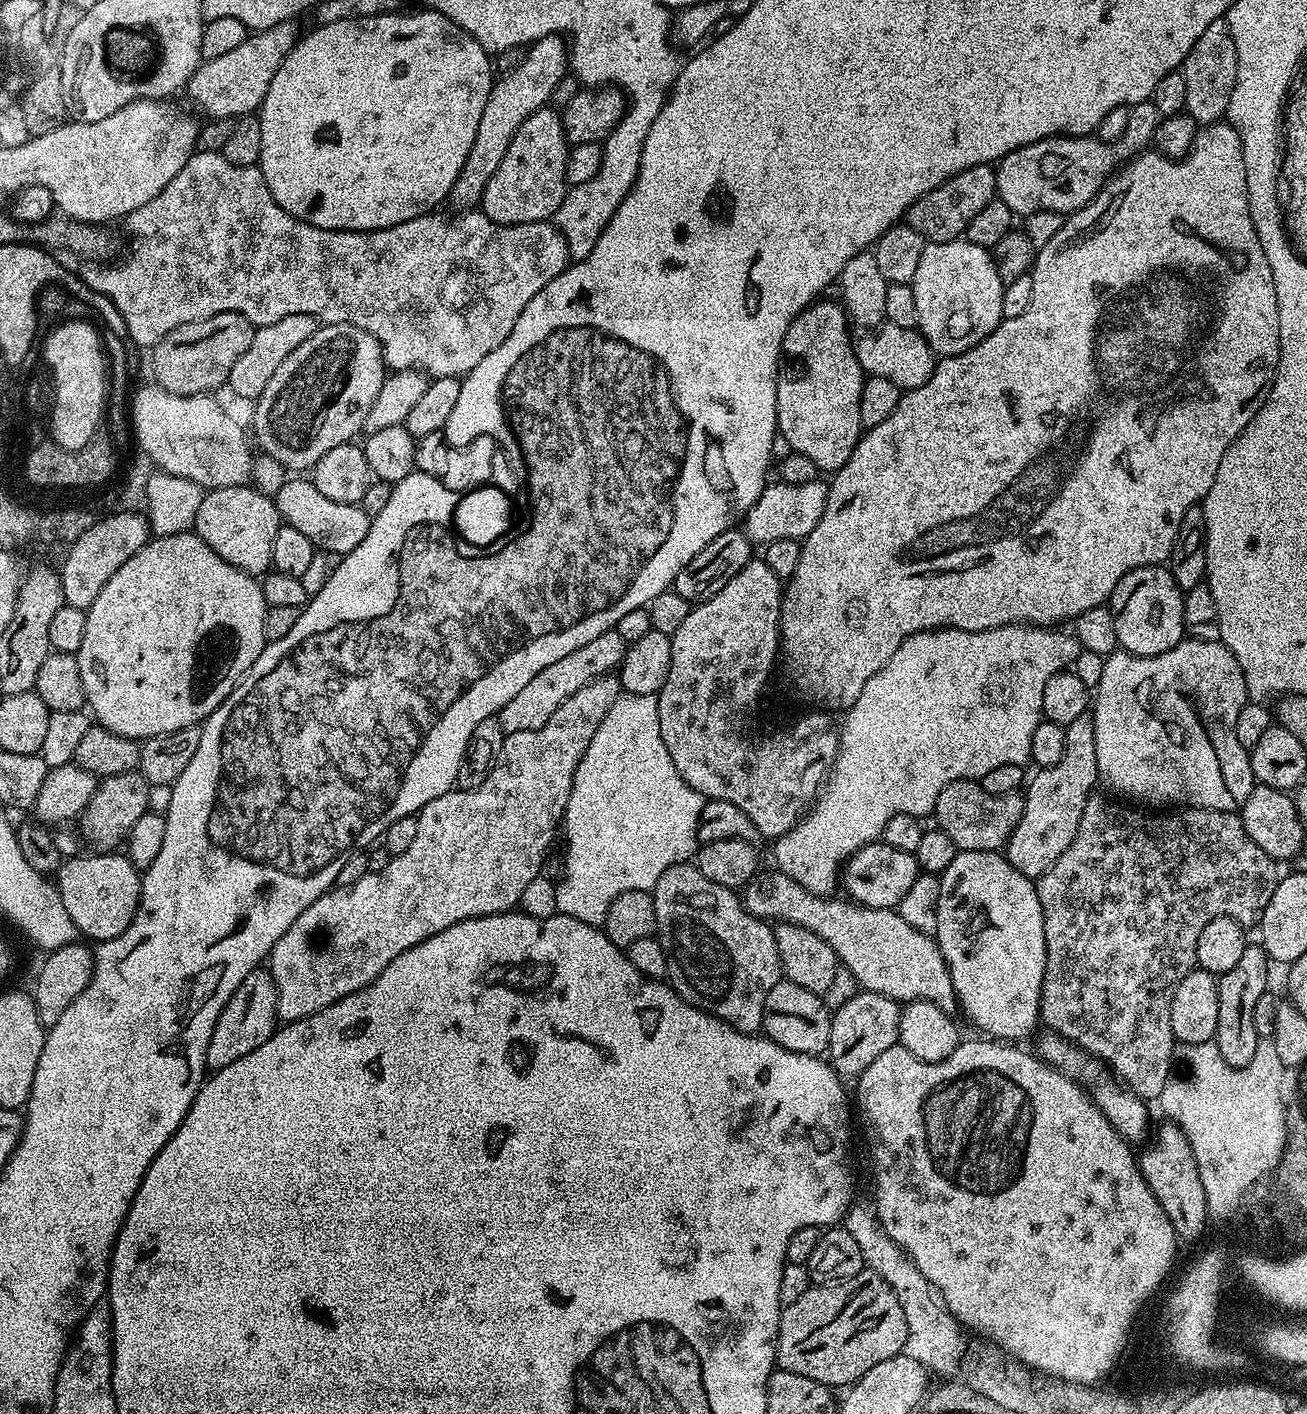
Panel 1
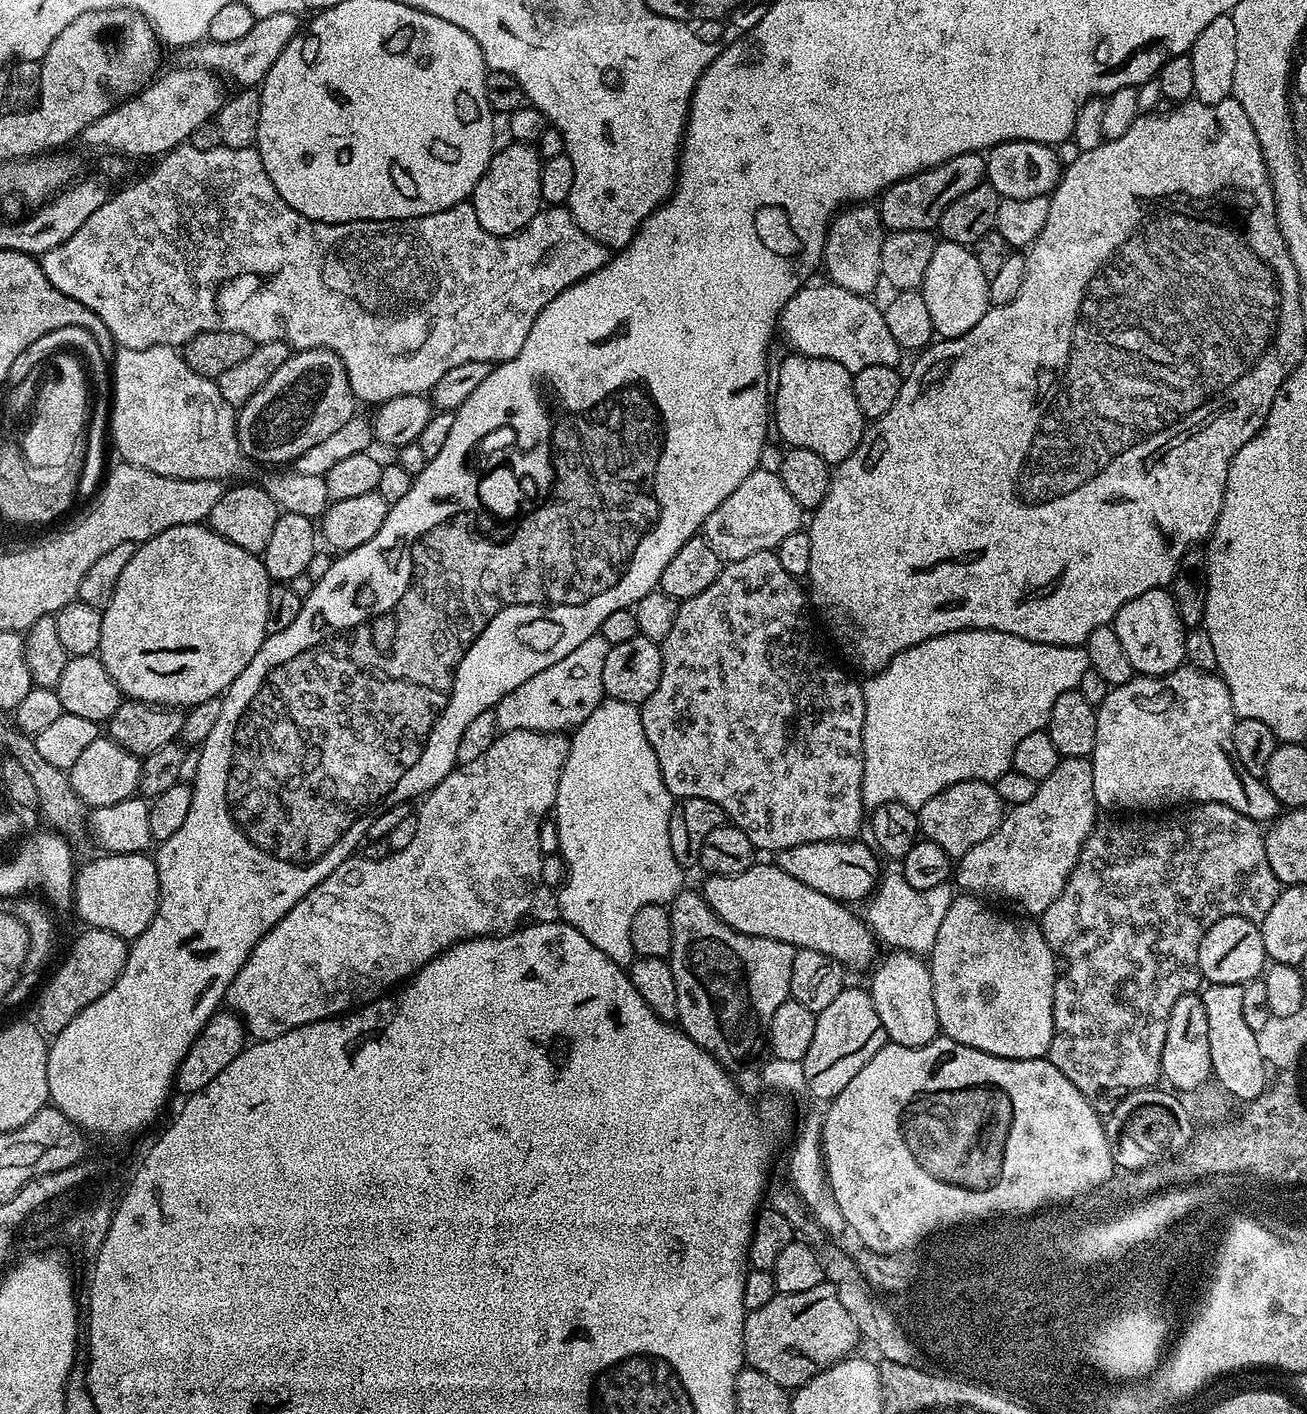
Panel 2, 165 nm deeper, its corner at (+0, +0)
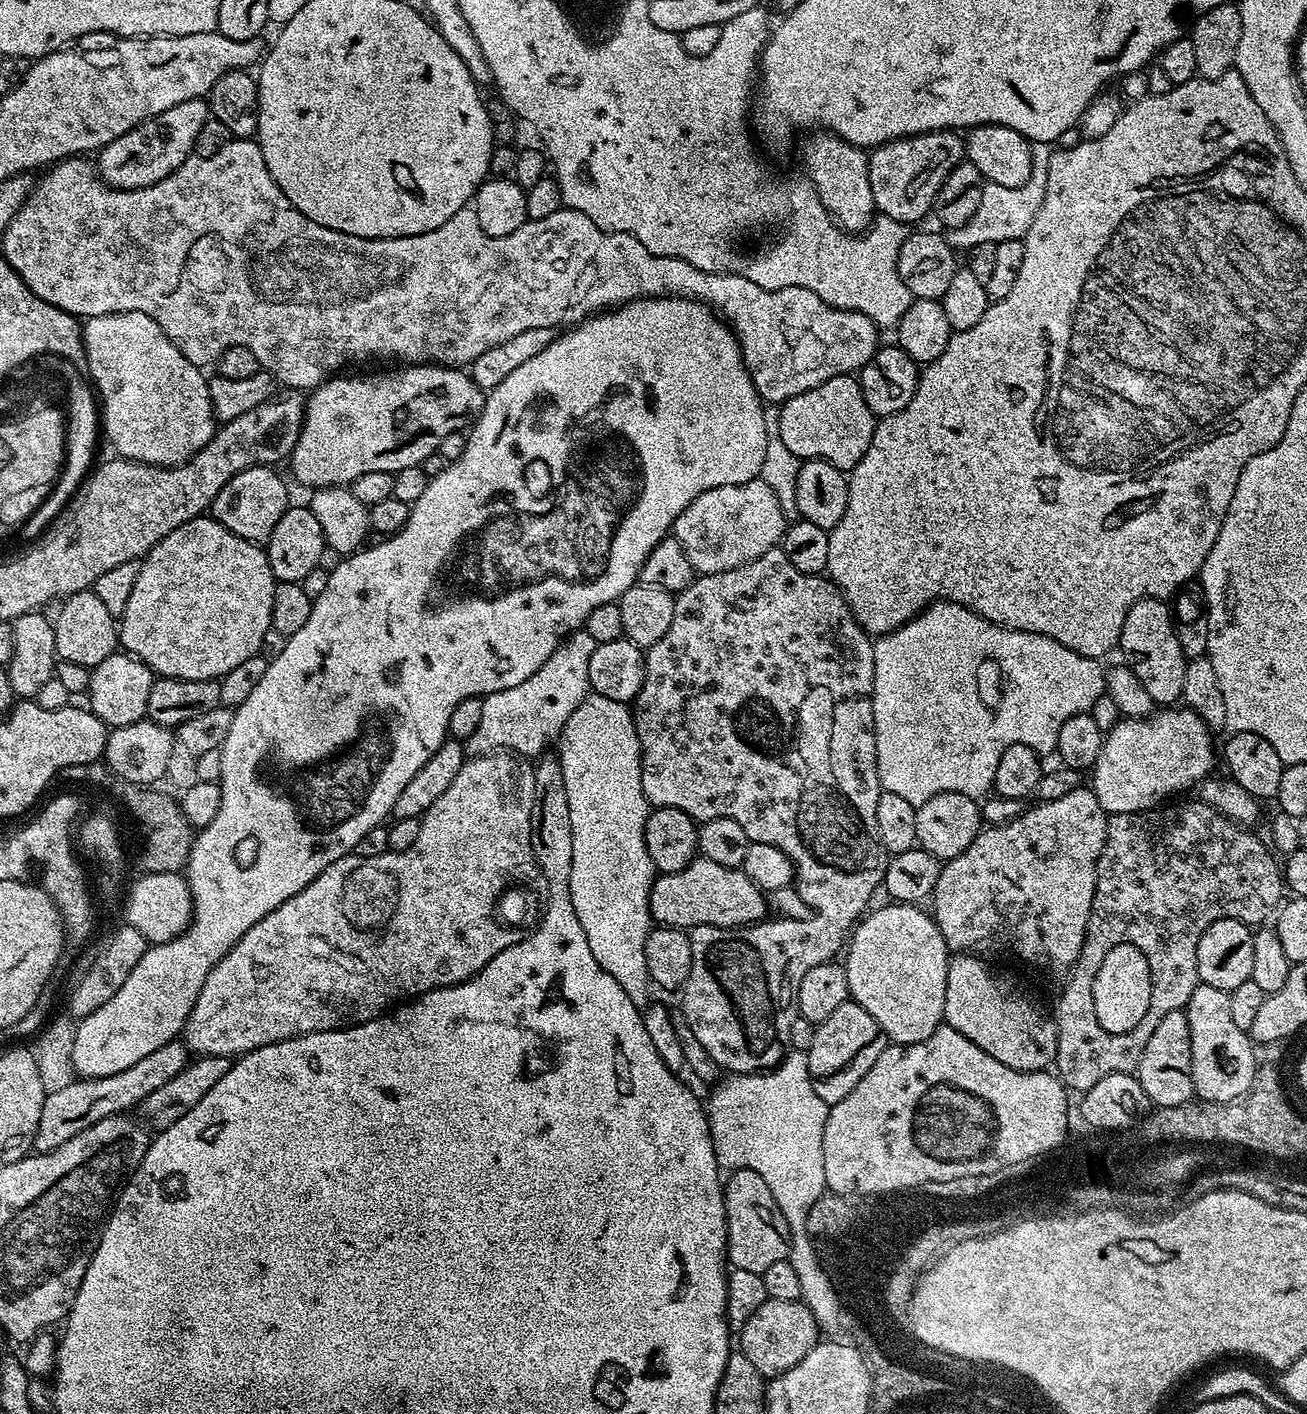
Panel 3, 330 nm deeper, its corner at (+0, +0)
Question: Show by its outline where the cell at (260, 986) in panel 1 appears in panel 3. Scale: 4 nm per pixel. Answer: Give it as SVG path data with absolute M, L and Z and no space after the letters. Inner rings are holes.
M175 1039L166 1046L158 1046L158 1050L146 1054L146 1058L134 1062L134 1066L118 1074L73 1078L62 1090L45 1095L42 1102L42 1118L38 1118L38 1130L32 1140L32 1148L37 1153L53 1152L70 1142L74 1134L82 1134L82 1130L102 1122L102 1118L118 1116L135 1109L146 1097L154 1094L158 1086L166 1086L166 1082L170 1082L170 1078L182 1071L189 1061L188 1045Z

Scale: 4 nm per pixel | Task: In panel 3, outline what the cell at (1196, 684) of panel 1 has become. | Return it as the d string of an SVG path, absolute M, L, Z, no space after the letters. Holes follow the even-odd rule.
M1164 706L1149 716L1136 719L1122 718L1105 735L1102 750L1090 769L1092 793L1109 814L1146 812L1163 805L1167 796L1184 792L1187 788L1195 789L1213 775L1212 763L1215 760L1217 763L1218 756L1212 753L1212 736L1213 733L1202 722L1202 718L1183 706Z

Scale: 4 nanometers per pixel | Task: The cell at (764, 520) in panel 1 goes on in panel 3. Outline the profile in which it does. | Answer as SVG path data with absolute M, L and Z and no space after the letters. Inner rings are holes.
M754 479L745 484L718 486L698 494L682 514L678 514L674 525L674 535L682 542L686 558L690 558L697 573L725 572L734 570L783 541L786 527L786 513L774 498L774 490L766 486L762 479Z

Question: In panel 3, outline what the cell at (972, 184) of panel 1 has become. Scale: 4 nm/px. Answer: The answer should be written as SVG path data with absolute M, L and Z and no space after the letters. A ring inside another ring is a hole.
M959 131L923 132L917 136L903 136L900 140L891 140L879 144L868 152L868 173L870 174L870 194L874 194L876 211L881 217L896 220L905 226L911 226L915 220L933 211L940 187L946 182L954 166L965 163L966 140Z

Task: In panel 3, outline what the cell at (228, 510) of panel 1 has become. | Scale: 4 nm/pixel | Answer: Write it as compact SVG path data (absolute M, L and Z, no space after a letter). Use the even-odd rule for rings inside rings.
M261 466L234 474L234 478L218 490L218 498L214 498L210 509L212 519L226 526L230 534L238 534L238 538L249 540L251 544L267 545L270 534L274 534L274 526L278 526L278 518L282 518L290 506L288 488L276 471L275 467Z

